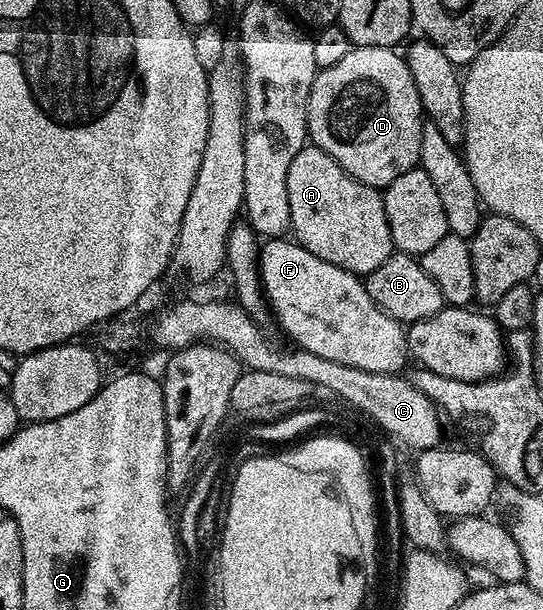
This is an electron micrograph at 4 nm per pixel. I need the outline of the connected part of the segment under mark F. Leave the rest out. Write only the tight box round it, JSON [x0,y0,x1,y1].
[258,238,394,356]

